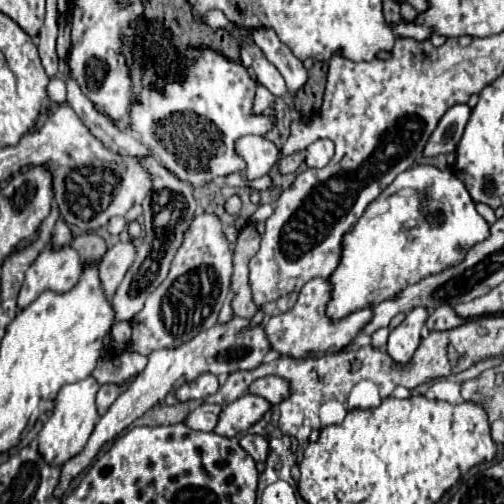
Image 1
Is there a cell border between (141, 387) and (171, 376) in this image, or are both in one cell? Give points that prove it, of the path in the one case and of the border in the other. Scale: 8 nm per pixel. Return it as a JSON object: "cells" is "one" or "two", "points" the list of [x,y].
{"cells":"one","points":[[156,380]]}

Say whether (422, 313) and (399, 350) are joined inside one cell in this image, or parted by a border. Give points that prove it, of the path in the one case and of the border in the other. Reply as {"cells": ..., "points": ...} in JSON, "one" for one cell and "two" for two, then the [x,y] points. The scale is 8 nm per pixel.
{"cells":"one","points":[[406,330],[393,346]]}

